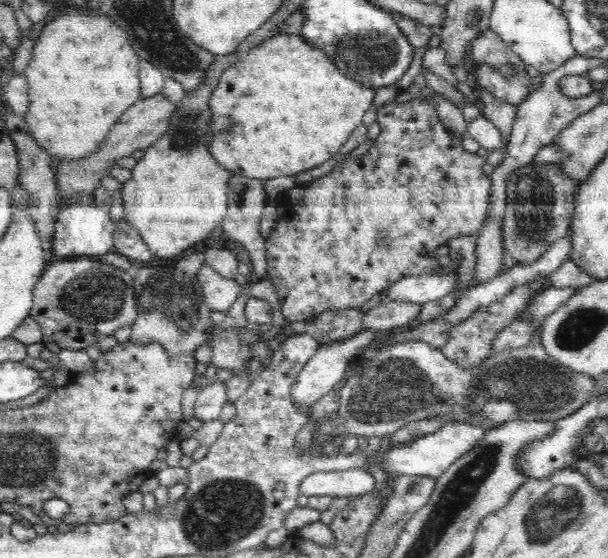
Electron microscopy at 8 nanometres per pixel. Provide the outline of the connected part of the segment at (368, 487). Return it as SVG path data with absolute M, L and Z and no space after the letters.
M364 469L314 472L300 483L299 494L307 497L355 497L368 494L374 488L374 484L374 476Z

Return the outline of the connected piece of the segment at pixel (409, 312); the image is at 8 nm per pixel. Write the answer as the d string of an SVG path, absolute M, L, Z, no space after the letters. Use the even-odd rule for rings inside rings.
M383 302L381 305L372 308L364 316L364 330L374 329L390 331L409 325L418 319L422 311L422 305L410 305L409 302Z

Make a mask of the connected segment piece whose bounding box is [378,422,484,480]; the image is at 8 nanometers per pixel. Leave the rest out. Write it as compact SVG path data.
M448 422L442 425L436 432L420 436L410 445L386 450L380 467L382 470L398 475L412 475L416 477L432 477L436 480L448 468L452 467L463 455L470 453L483 440L484 430L480 426L469 422Z

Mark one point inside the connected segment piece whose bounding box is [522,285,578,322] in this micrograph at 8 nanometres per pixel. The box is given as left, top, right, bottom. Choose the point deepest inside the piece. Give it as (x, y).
(549, 299)

